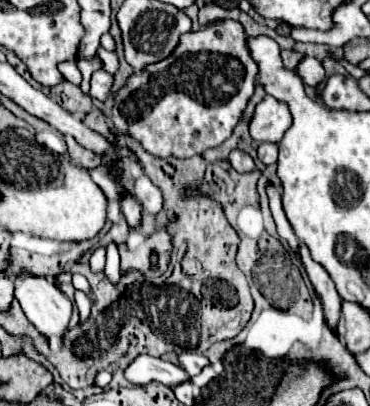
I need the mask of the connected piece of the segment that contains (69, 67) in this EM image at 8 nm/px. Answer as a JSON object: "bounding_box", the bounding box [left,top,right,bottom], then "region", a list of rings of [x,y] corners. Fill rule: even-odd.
{"bounding_box":[58,61,82,86],"region":[[[66,61],[58,65],[60,73],[64,76],[64,79],[73,83],[77,86],[80,85],[82,81],[82,75],[77,67],[76,62]]]}

